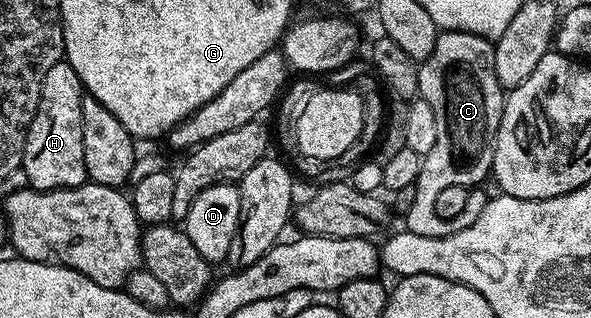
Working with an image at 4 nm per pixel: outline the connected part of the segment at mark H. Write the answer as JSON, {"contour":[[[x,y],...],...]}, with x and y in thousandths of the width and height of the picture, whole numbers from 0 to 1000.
{"contour":[[[113,195],[85,208],[71,258],[71,296],[61,336],[47,440],[41,450],[41,535],[52,588],[66,604],[93,591],[129,591],[144,575],[142,475],[139,472],[139,321],[144,308],[132,233]]]}

